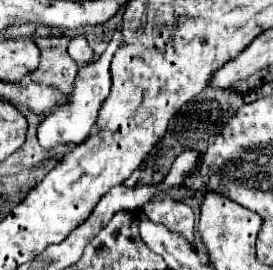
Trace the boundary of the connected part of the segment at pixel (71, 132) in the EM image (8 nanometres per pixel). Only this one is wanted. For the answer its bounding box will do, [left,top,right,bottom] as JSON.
[37,32,123,148]

